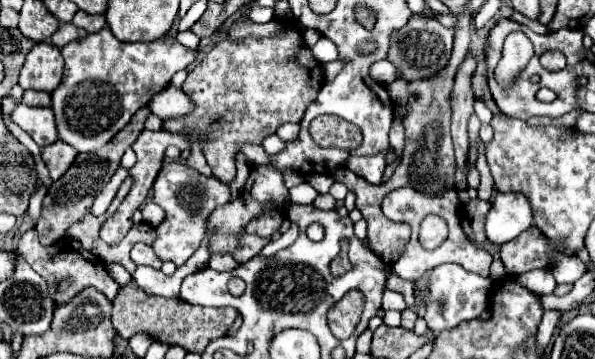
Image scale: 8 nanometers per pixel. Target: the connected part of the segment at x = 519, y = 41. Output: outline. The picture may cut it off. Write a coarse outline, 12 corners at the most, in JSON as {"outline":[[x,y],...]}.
{"outline":[[522,32],[508,34],[496,76],[506,86],[532,58]]}

